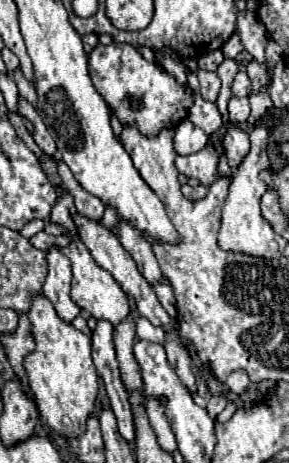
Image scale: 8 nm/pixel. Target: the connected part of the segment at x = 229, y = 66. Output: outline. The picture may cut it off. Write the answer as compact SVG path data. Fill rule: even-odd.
M225 59L219 67L217 67L217 75L221 79L221 91L219 91L219 99L217 99L217 107L223 113L223 117L227 115L227 101L231 99L231 83L235 79L239 71L239 63L235 59Z

